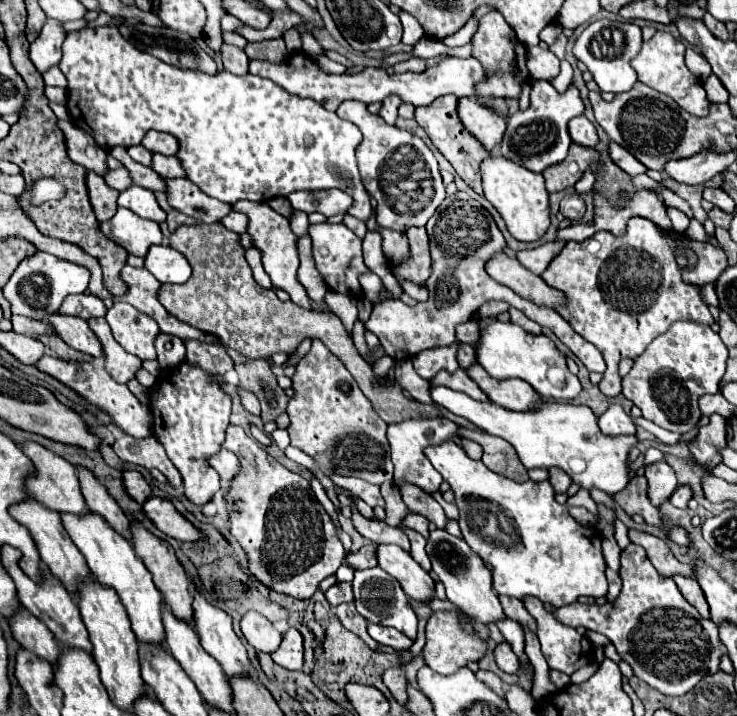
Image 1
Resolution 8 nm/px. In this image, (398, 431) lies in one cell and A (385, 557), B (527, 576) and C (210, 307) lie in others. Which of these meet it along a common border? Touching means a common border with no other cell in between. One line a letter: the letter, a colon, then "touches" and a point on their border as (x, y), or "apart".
A: apart
B: touches (430, 461)
C: touches (416, 417)

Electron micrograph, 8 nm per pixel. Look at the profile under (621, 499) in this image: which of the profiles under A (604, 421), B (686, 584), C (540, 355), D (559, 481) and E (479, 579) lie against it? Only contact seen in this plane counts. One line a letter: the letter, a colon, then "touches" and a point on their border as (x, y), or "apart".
A: apart
B: apart
C: apart
D: apart
E: apart

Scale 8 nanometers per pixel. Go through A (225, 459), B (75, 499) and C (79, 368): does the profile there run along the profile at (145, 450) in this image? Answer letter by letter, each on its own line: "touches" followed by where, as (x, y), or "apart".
A: apart
B: apart
C: touches (138, 438)

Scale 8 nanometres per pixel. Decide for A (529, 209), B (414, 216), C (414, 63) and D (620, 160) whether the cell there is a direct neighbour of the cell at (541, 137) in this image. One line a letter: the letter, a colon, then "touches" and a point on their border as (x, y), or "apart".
A: touches (520, 165)
B: apart
C: apart
D: apart

